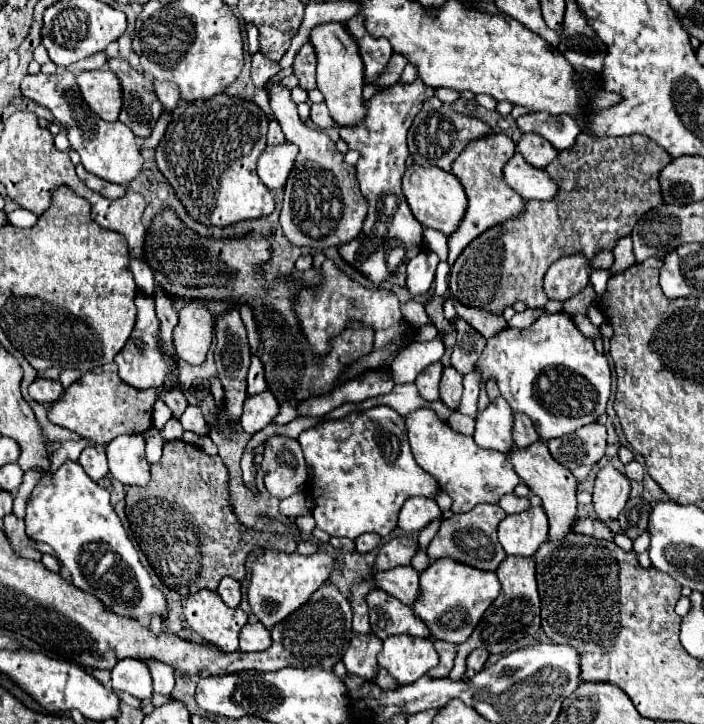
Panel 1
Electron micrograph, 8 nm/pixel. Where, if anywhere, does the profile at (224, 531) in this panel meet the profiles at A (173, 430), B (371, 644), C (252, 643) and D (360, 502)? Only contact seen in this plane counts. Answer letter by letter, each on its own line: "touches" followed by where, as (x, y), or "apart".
A: touches (172, 440)
B: apart
C: apart
D: apart

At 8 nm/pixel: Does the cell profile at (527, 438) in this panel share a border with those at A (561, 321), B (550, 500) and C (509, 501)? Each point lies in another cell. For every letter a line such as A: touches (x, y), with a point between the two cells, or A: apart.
A: touches (530, 420)
B: touches (527, 446)
C: apart

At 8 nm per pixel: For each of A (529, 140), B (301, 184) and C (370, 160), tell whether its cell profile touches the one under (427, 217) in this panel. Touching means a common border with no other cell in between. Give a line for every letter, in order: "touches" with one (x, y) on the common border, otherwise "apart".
A: apart
B: apart
C: touches (407, 202)

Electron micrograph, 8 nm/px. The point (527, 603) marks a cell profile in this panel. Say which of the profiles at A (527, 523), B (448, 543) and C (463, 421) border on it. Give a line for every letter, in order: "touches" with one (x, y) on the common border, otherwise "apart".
A: touches (520, 555)
B: touches (500, 563)
C: apart

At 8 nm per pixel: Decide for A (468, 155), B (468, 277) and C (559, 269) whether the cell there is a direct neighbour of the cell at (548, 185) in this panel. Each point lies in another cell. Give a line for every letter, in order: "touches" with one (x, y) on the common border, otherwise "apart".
A: touches (508, 184)
B: touches (556, 191)
C: apart

